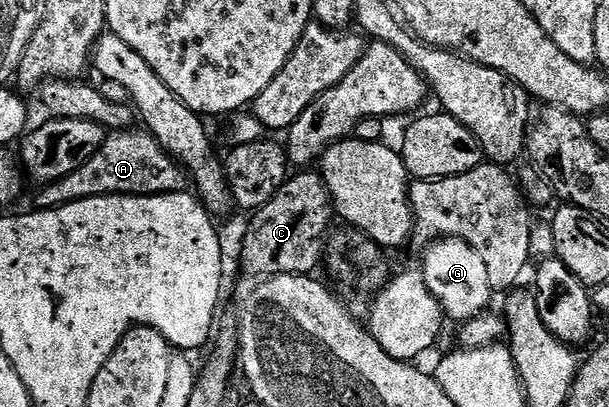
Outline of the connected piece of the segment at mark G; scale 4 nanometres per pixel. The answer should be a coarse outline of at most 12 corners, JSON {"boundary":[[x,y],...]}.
{"boundary":[[466,242],[427,245],[422,275],[449,321],[494,299],[488,267]]}

